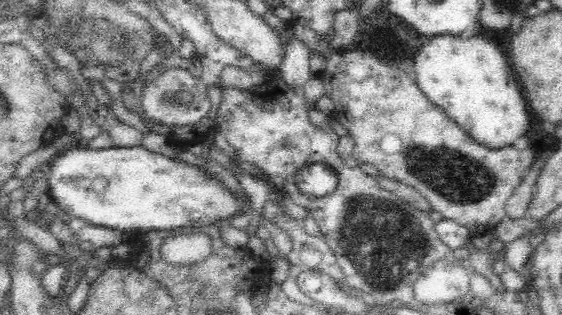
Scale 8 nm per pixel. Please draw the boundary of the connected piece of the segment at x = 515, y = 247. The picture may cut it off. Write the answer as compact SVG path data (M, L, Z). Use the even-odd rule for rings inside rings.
M531 231L525 232L523 236L506 243L506 250L504 255L505 264L512 270L517 272L525 281L523 292L527 295L529 290L533 290L533 274L532 274L532 258L534 250L530 245L530 240L534 239Z

